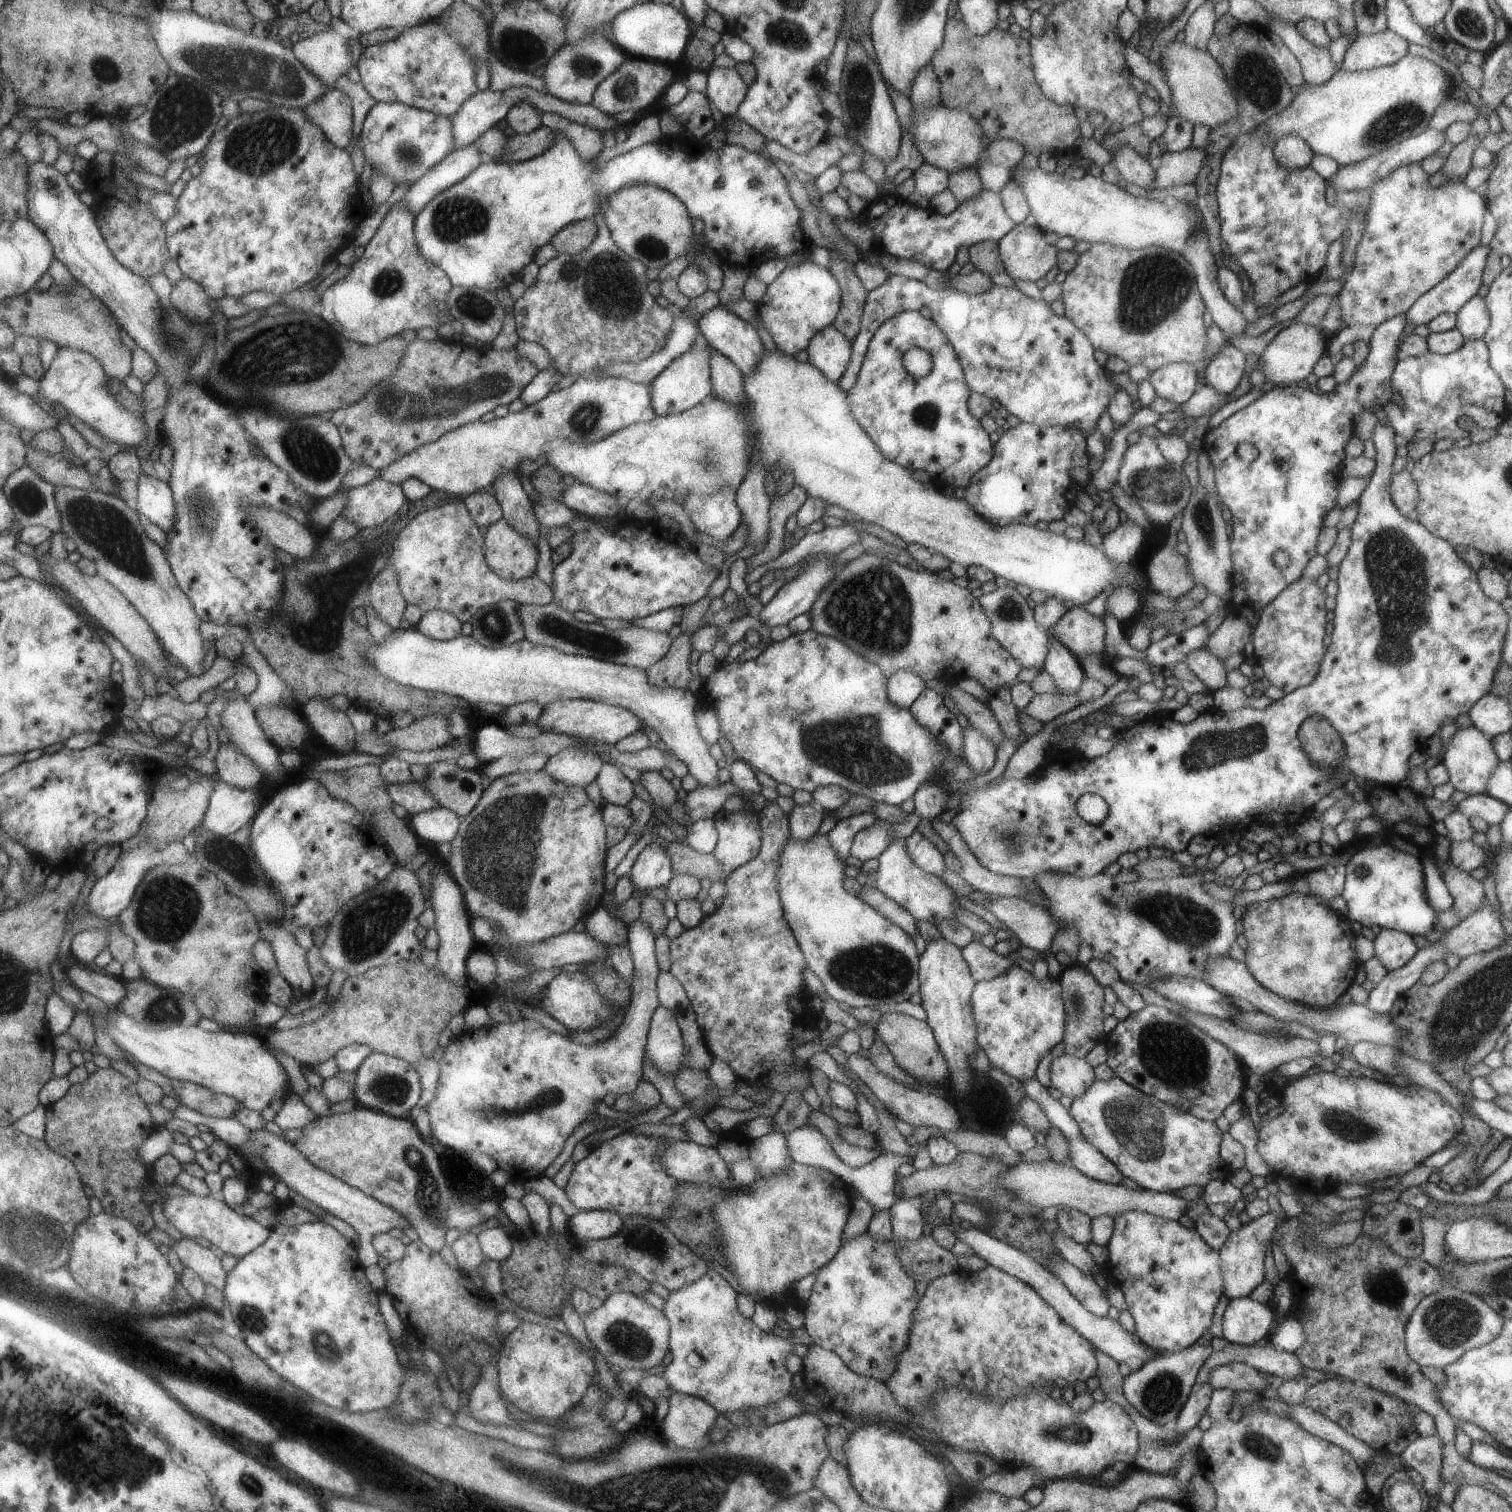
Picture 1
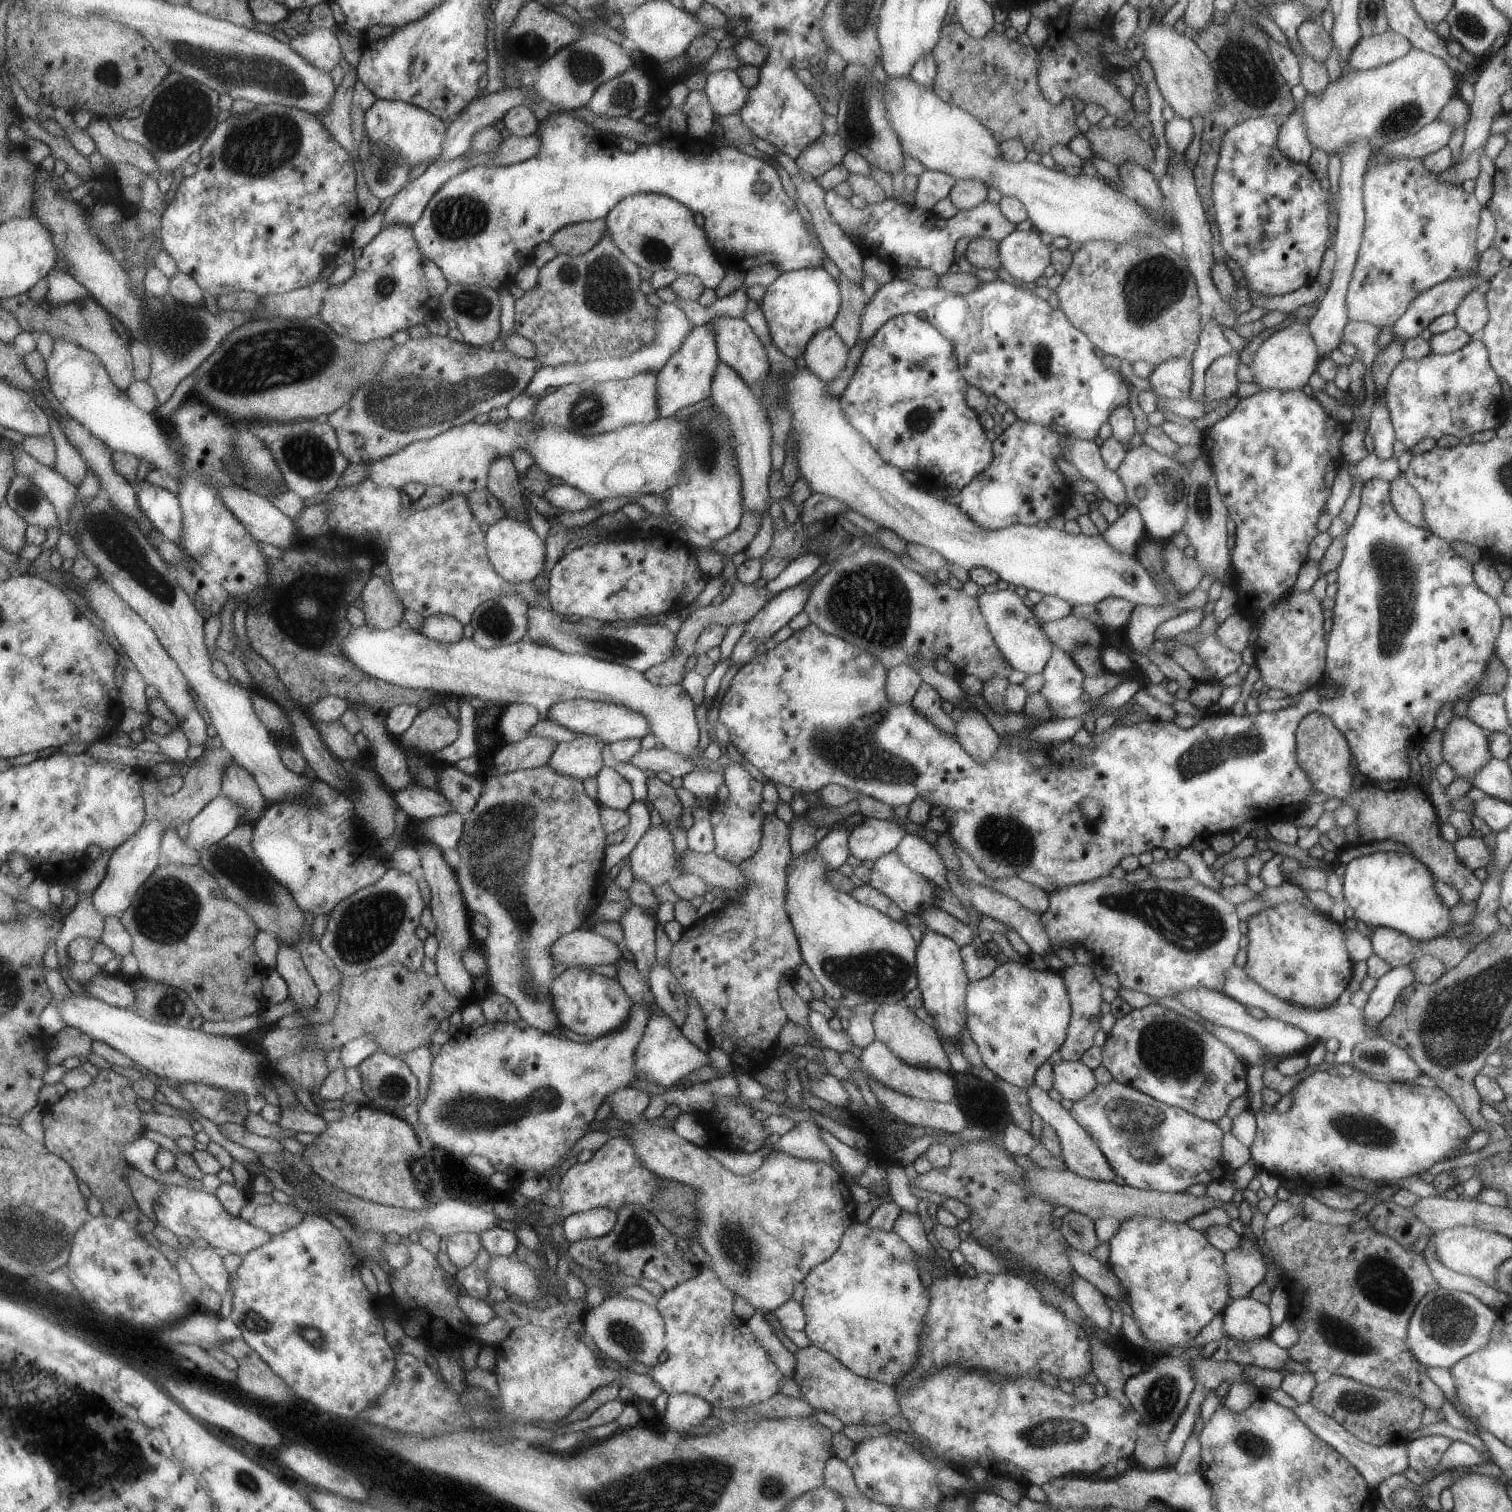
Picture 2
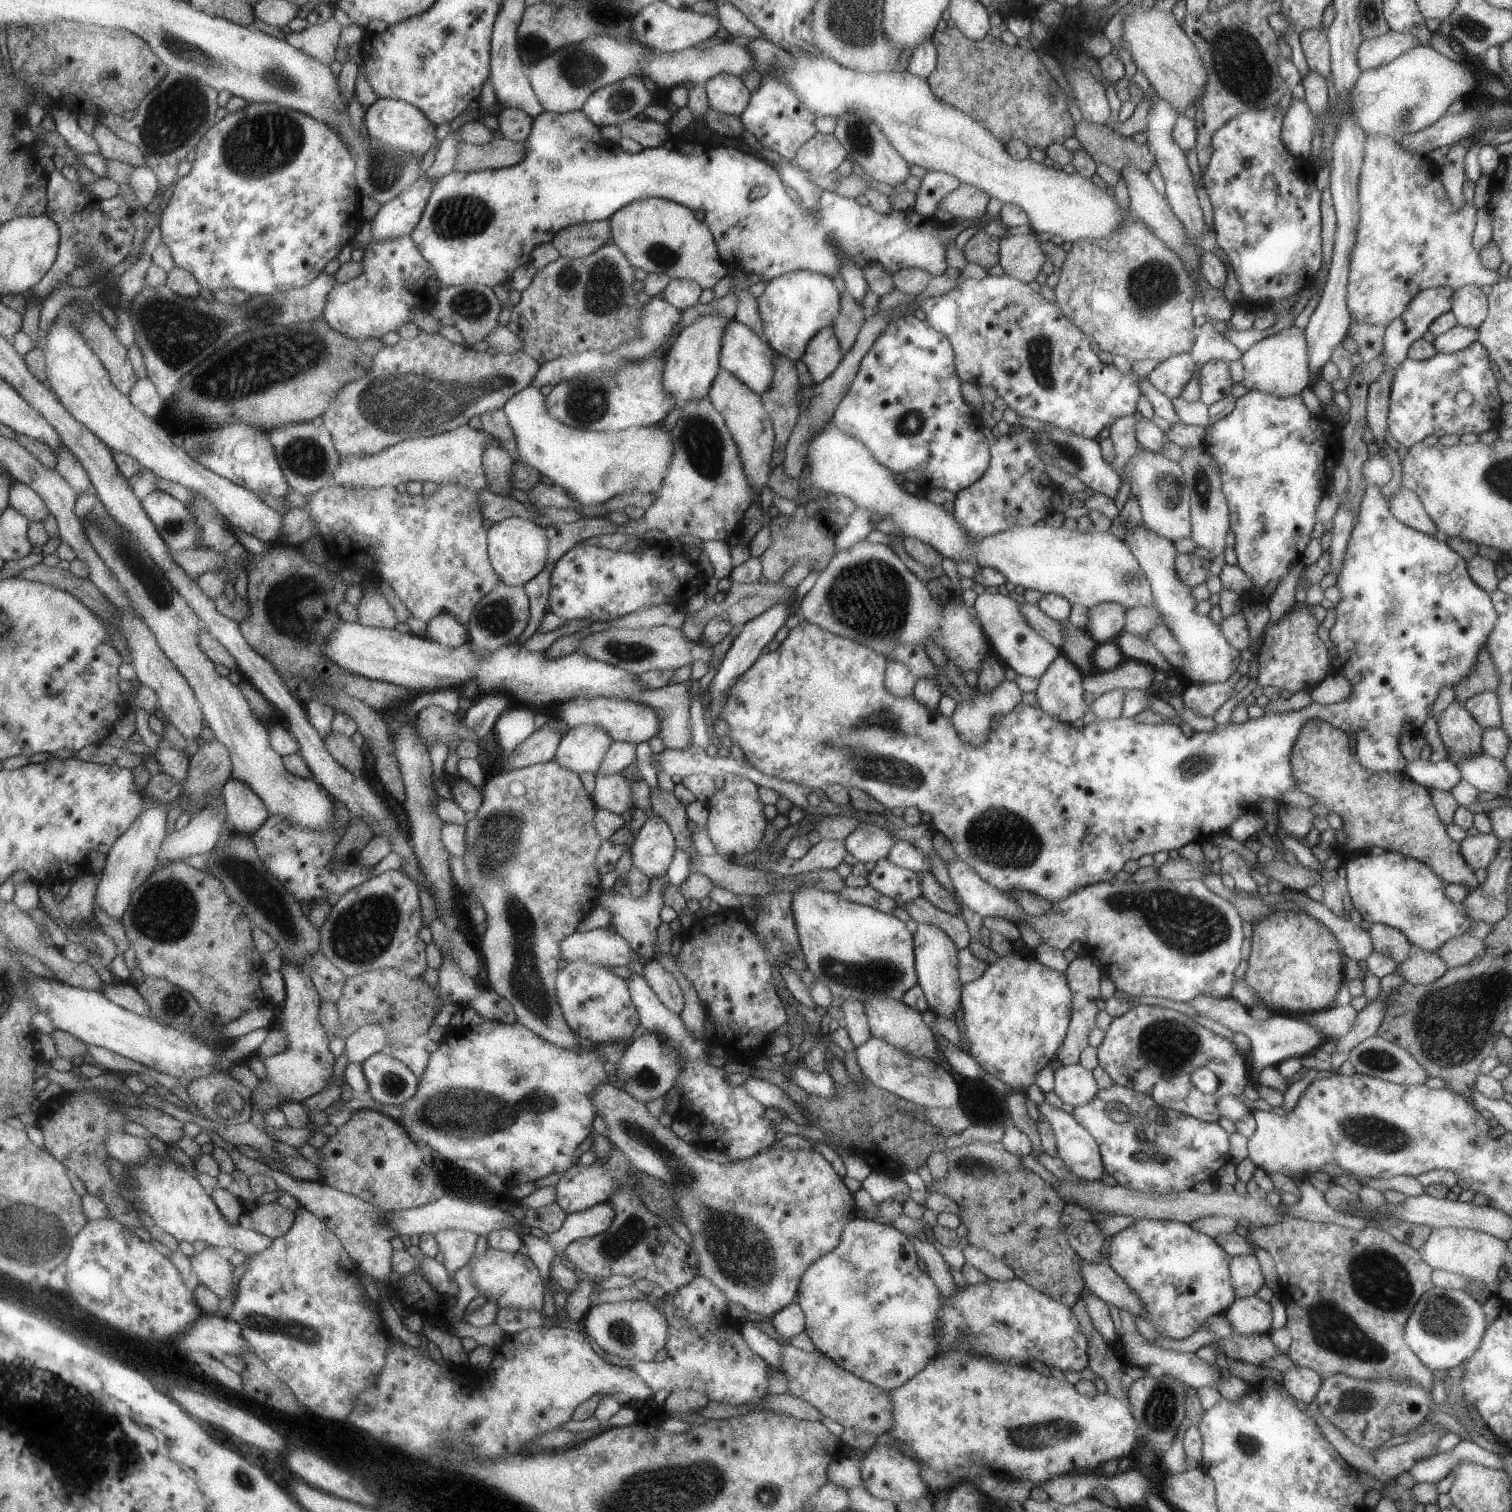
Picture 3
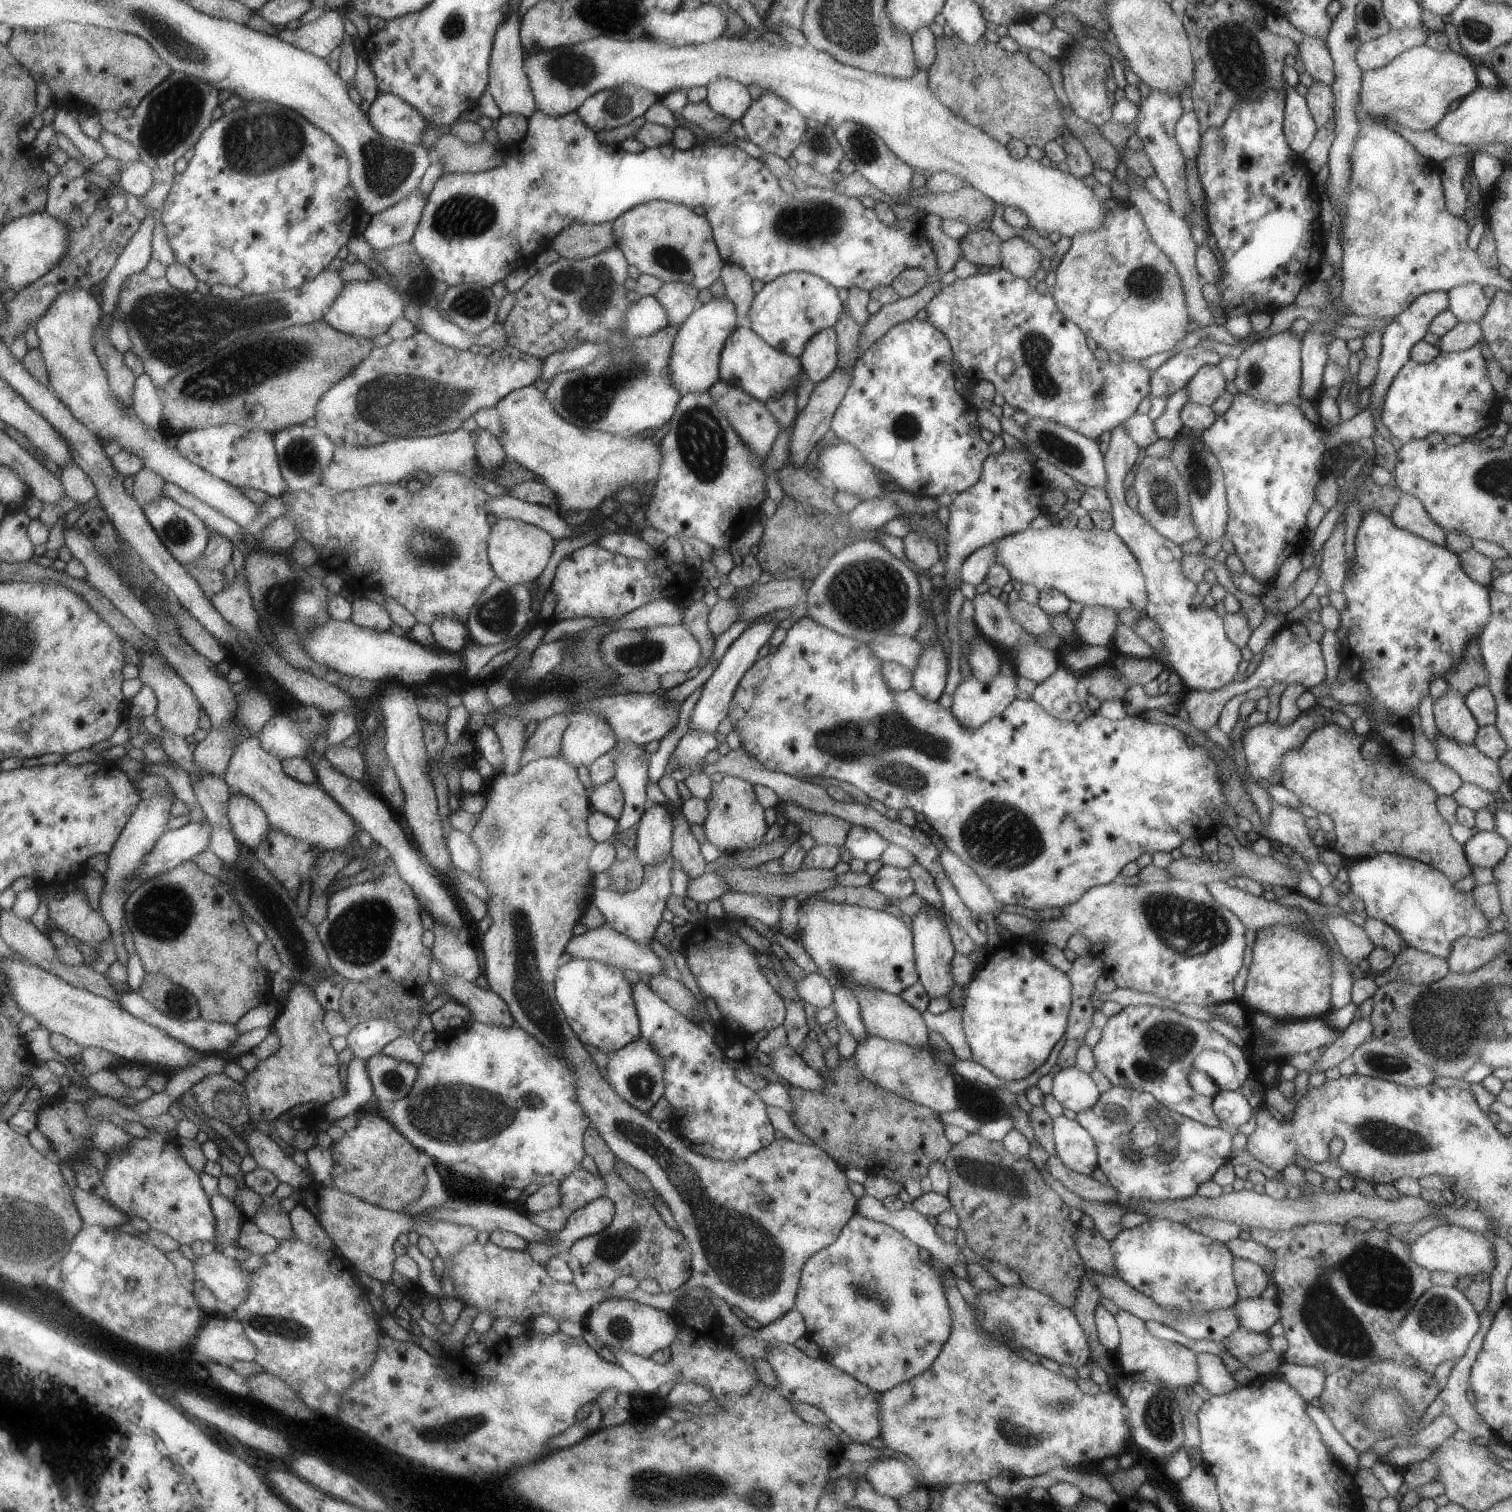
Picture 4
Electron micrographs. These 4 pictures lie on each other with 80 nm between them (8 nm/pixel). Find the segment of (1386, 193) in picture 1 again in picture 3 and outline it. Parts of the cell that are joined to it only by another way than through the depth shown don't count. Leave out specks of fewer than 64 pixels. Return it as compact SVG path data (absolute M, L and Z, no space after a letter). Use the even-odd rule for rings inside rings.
M1367 135L1365 144L1365 157L1361 166L1359 178L1359 203L1360 203L1360 222L1357 230L1357 239L1352 249L1351 267L1349 272L1349 281L1347 284L1347 307L1350 318L1353 321L1361 323L1370 323L1380 325L1386 328L1391 322L1394 322L1408 306L1408 303L1423 290L1432 287L1450 287L1459 289L1464 285L1477 287L1492 286L1497 283L1500 274L1497 271L1488 270L1481 261L1479 251L1473 245L1473 232L1477 223L1476 205L1472 203L1466 210L1455 207L1451 203L1451 198L1443 185L1440 171L1441 169L1433 164L1425 155L1415 153L1414 151L1405 151L1398 143L1398 140L1384 135Z

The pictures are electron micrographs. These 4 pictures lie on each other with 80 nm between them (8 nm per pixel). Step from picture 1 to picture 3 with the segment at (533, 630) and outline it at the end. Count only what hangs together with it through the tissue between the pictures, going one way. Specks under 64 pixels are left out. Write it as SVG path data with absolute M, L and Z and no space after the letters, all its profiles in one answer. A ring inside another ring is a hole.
M666 625L653 626L652 628L616 628L607 631L590 633L584 637L577 646L578 652L591 659L596 659L627 670L629 673L645 673L651 670L671 670L686 664L692 664L691 648L696 643L686 640L680 629L673 629Z

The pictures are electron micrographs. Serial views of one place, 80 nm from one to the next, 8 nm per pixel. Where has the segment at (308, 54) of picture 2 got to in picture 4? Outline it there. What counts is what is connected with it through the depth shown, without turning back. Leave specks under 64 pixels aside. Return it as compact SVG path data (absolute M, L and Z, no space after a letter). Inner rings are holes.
M329 9L316 22L303 23L297 30L287 28L279 30L279 36L284 40L327 59L338 46L342 46L348 35L343 9Z

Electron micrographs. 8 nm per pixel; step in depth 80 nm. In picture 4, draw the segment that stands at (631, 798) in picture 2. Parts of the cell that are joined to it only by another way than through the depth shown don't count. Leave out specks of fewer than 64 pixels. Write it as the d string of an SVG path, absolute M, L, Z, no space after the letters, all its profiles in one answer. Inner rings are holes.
M616 779L595 786L589 793L593 811L600 811L618 820L625 805L625 794Z

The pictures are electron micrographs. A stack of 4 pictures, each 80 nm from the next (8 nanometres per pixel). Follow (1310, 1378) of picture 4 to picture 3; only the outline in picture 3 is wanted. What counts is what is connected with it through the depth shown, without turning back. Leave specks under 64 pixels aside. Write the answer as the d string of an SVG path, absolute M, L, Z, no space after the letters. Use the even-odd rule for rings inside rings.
M1293 1367L1283 1374L1282 1386L1286 1392L1293 1396L1296 1401L1301 1400L1310 1404L1316 1398L1317 1390L1320 1388L1320 1375L1306 1367Z

